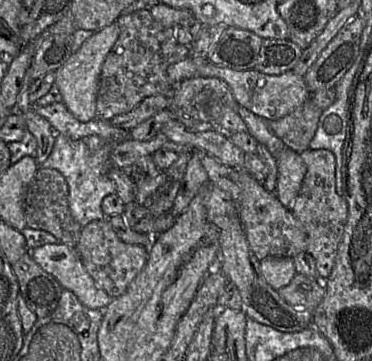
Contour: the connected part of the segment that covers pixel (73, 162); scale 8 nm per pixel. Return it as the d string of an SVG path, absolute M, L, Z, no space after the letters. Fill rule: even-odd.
M61 101L46 106L33 104L31 109L45 118L58 133L55 136L54 147L49 157L40 167L55 169L65 178L68 185L68 206L73 218L82 226L106 217L101 204L104 197L115 193L115 184L107 176L112 167L110 163L111 150L128 137L128 131L115 127L110 121L94 119L89 122L77 120ZM97 135L101 138L101 146L90 152L83 138Z

